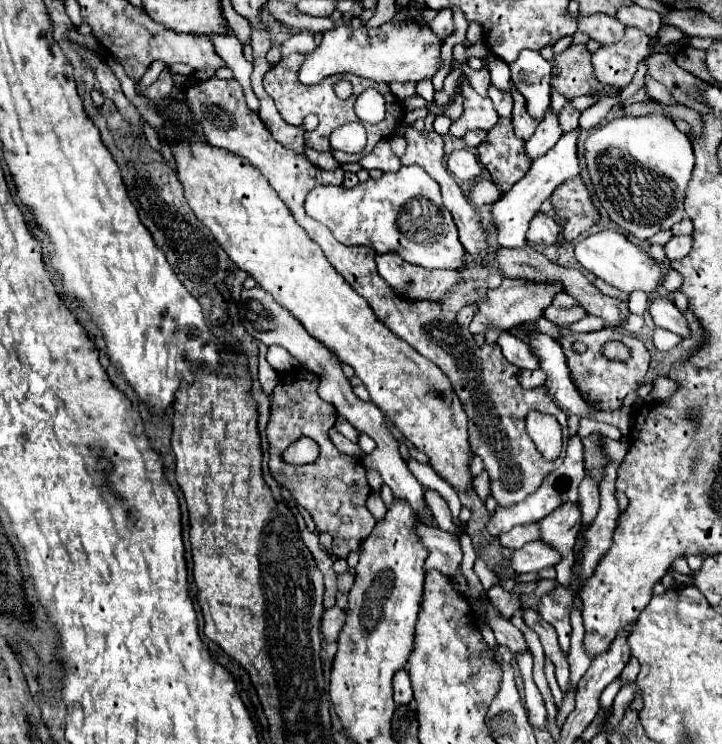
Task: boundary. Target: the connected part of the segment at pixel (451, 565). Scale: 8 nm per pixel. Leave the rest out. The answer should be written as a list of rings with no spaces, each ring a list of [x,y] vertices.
[[[417,523],[415,531],[429,551],[425,571],[437,569],[443,575],[453,577],[457,573],[457,567],[461,565],[461,557],[463,557],[457,537],[439,527],[425,527],[423,523]]]

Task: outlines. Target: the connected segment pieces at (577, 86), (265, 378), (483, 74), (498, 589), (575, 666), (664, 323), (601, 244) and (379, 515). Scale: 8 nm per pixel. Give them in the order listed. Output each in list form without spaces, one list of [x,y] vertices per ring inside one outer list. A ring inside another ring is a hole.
[[[569,45],[563,53],[555,53],[551,65],[557,67],[557,73],[551,77],[551,89],[565,95],[567,99],[579,95],[601,95],[601,97],[617,97],[619,89],[611,85],[603,85],[594,76],[591,65],[591,53],[585,45]]]
[[[260,343],[259,358],[258,358],[258,380],[262,386],[263,391],[267,395],[272,395],[273,389],[279,383],[277,372],[267,363],[266,354],[268,347]]]
[[[468,65],[461,66],[466,77],[471,81],[472,87],[483,97],[487,97],[487,90],[491,84],[490,73],[487,68],[473,70]]]
[[[501,585],[491,587],[491,589],[487,591],[487,595],[489,595],[489,599],[493,599],[493,605],[495,605],[503,615],[507,615],[507,619],[511,619],[513,613],[515,613],[517,609],[521,609],[521,599],[515,597],[515,595],[511,595],[509,591],[505,591]]]
[[[575,595],[575,607],[573,607],[573,615],[571,615],[571,651],[569,651],[569,665],[573,671],[573,683],[577,683],[583,673],[589,669],[591,659],[589,655],[585,655],[585,649],[581,647],[581,639],[583,639],[583,623],[581,623],[581,613],[577,611],[577,595]]]
[[[657,297],[653,303],[651,303],[651,317],[655,321],[657,327],[663,327],[663,329],[669,329],[681,337],[689,337],[691,335],[691,329],[689,329],[689,323],[685,319],[685,315],[675,307],[673,301],[665,299],[665,297]]]
[[[603,229],[603,231],[597,231],[597,233],[587,235],[581,241],[577,241],[575,257],[581,263],[581,267],[585,267],[587,271],[601,277],[605,283],[609,283],[625,293],[631,293],[631,291],[649,293],[649,291],[655,291],[661,281],[659,265],[645,251],[635,247],[625,235],[621,235],[613,229]]]
[[[371,493],[369,495],[369,499],[367,499],[367,509],[375,515],[375,519],[377,521],[381,521],[383,517],[385,517],[385,505],[381,503],[381,497],[379,497],[379,493]]]

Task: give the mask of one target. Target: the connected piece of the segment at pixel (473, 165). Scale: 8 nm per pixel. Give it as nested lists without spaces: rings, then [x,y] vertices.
[[[461,147],[461,149],[453,149],[449,159],[447,159],[447,167],[451,169],[451,173],[463,181],[473,181],[479,177],[481,173],[481,163],[477,161],[477,157]]]

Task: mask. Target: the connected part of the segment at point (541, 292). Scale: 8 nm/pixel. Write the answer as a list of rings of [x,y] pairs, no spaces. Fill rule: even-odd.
[[[503,279],[501,287],[489,289],[485,299],[477,301],[477,313],[471,321],[471,333],[487,333],[489,329],[501,329],[509,331],[515,325],[521,325],[525,321],[537,321],[545,307],[551,305],[551,299],[555,293],[559,293],[559,287],[549,287],[543,283],[527,283],[523,279]]]

